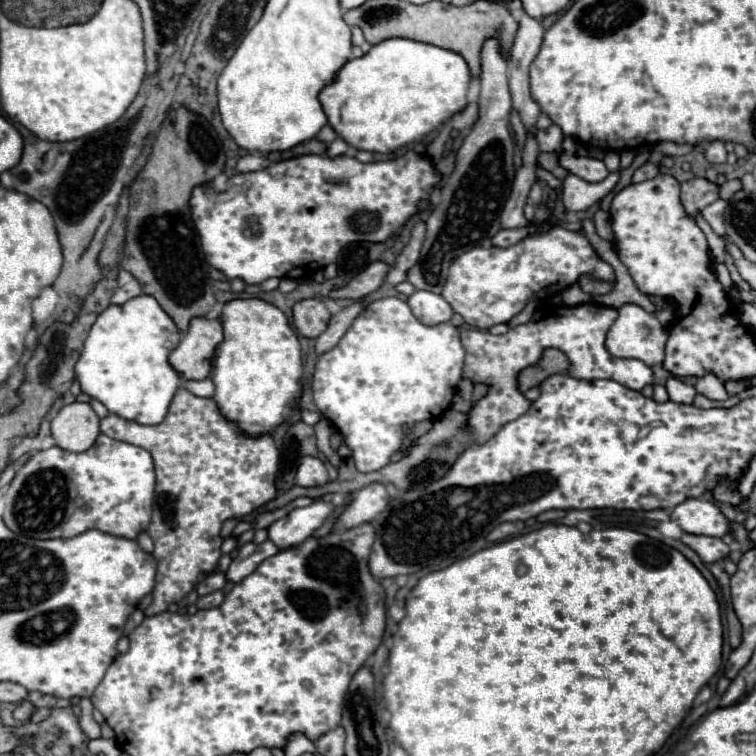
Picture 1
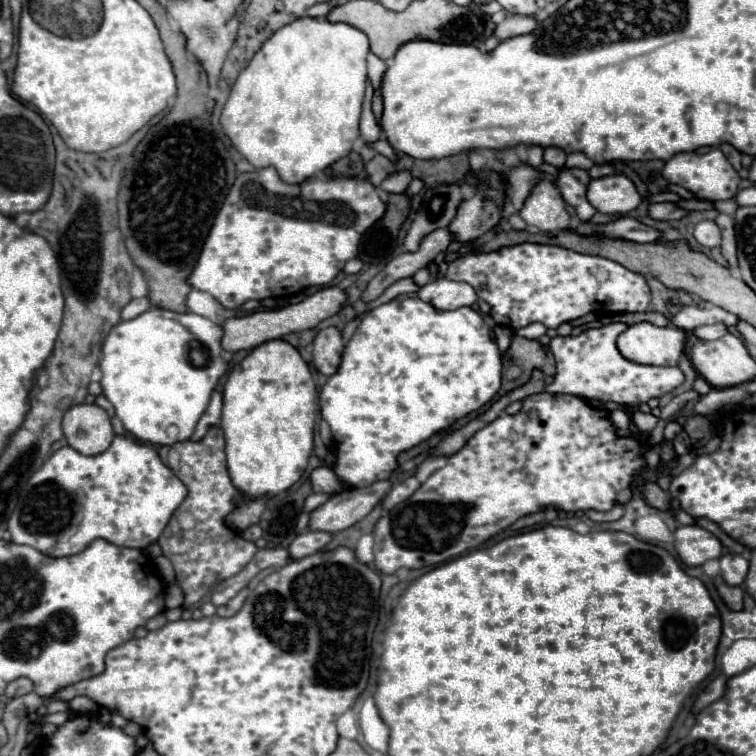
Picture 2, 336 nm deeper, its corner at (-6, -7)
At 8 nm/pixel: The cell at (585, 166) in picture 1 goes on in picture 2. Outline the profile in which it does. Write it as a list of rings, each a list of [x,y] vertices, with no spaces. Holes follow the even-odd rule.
[[[610,175],[590,181],[588,201],[600,213],[626,215],[642,203],[642,197],[636,185],[626,175]]]

